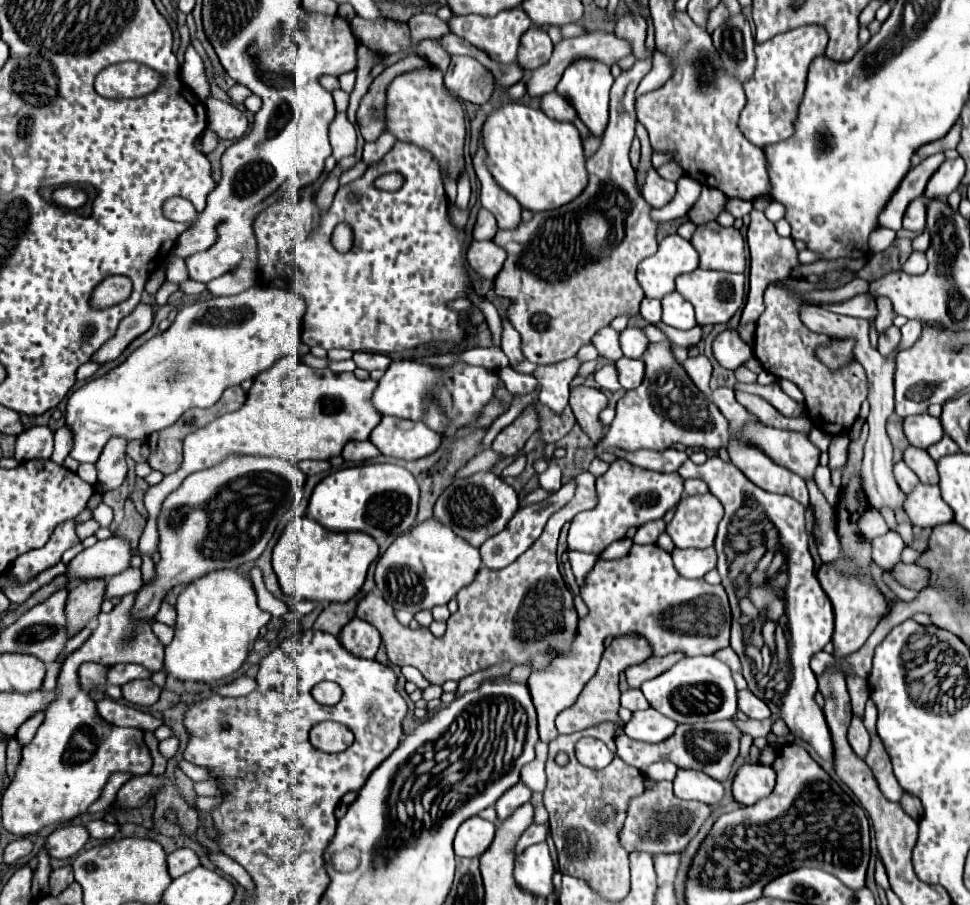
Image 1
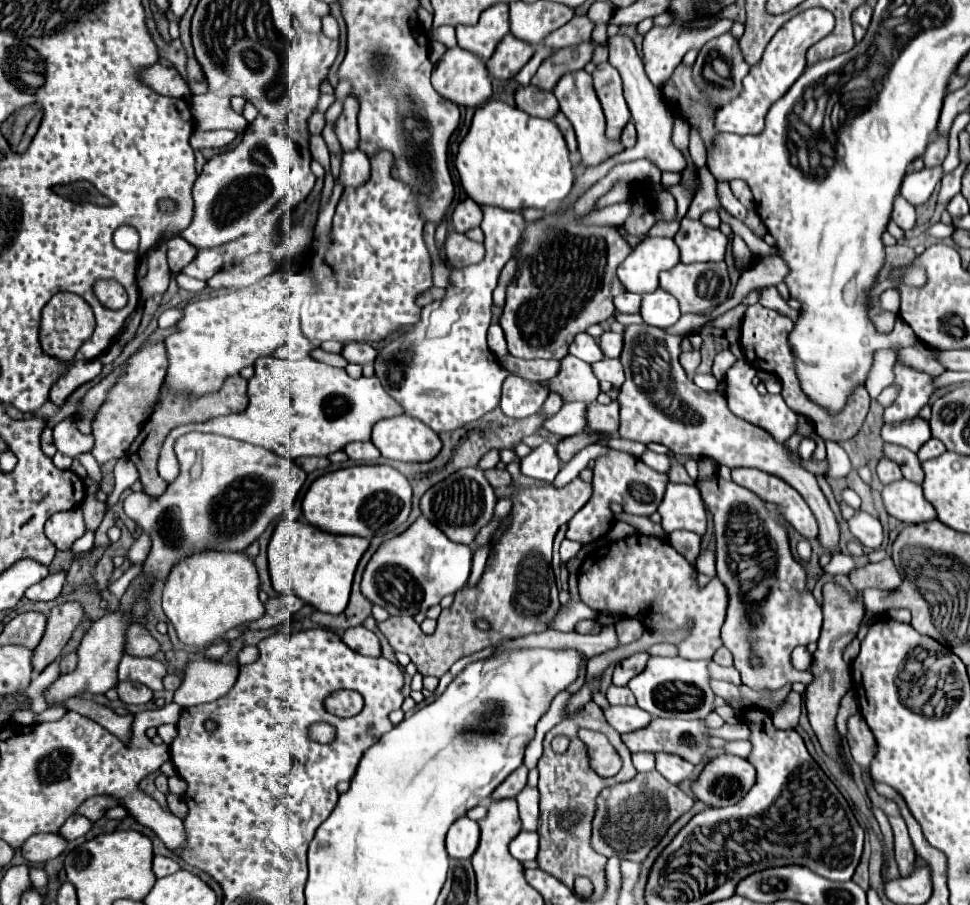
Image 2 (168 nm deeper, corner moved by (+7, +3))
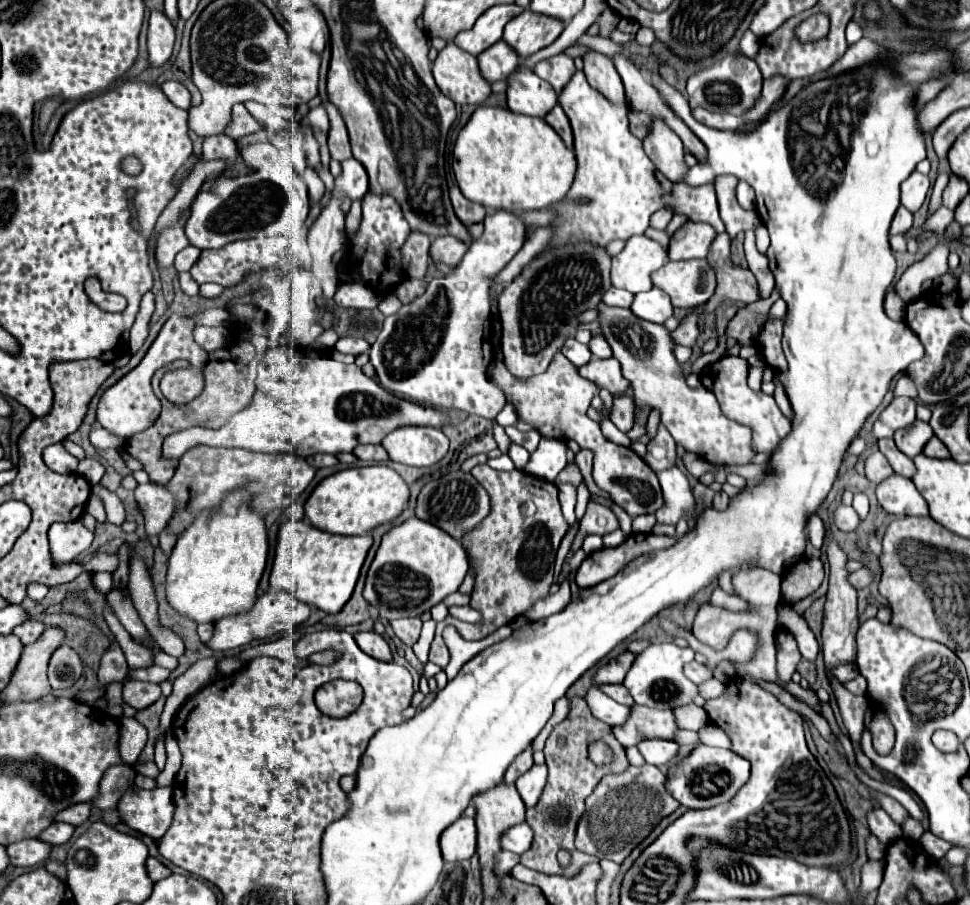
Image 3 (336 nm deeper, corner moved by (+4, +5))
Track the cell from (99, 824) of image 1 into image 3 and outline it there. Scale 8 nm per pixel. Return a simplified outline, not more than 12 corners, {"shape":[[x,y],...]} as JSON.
{"shape":[[52,823],[38,835],[50,845],[66,843],[74,833],[68,823]]}

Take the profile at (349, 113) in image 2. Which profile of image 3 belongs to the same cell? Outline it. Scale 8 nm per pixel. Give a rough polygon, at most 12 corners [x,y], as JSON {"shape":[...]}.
{"shape":[[324,103],[330,117],[328,151],[342,161],[352,157],[348,131],[332,103]]}

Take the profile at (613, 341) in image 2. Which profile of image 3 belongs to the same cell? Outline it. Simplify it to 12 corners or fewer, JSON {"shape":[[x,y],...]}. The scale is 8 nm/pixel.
{"shape":[[594,335],[588,343],[592,355],[598,359],[612,357],[612,349],[602,335]]}

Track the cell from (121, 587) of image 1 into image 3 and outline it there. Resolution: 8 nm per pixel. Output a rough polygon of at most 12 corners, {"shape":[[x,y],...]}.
{"shape":[[158,483],[134,491],[148,535],[176,513],[176,499]]}

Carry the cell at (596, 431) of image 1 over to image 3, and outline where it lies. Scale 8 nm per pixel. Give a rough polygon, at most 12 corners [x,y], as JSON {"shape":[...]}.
{"shape":[[628,395],[614,399],[610,419],[628,433],[634,425],[634,399]]}

